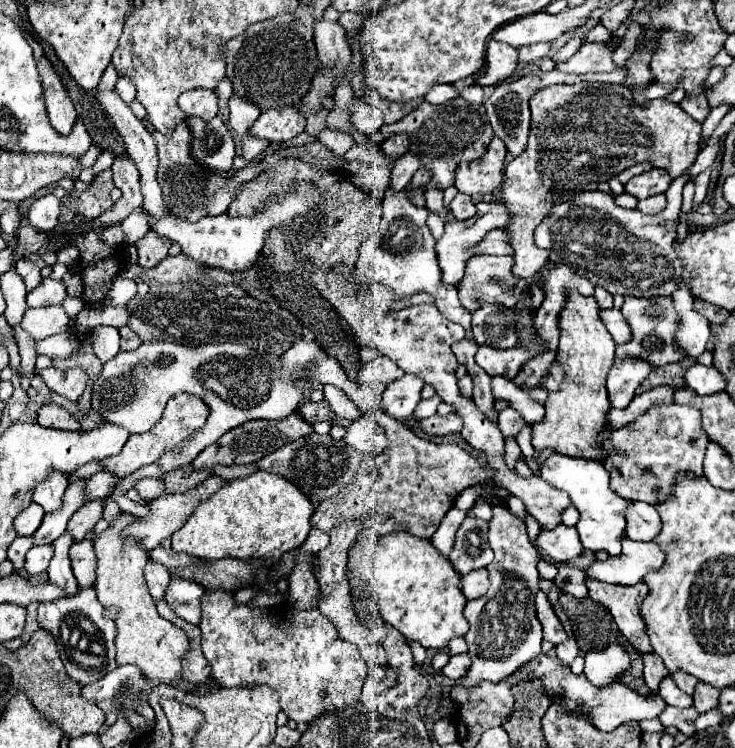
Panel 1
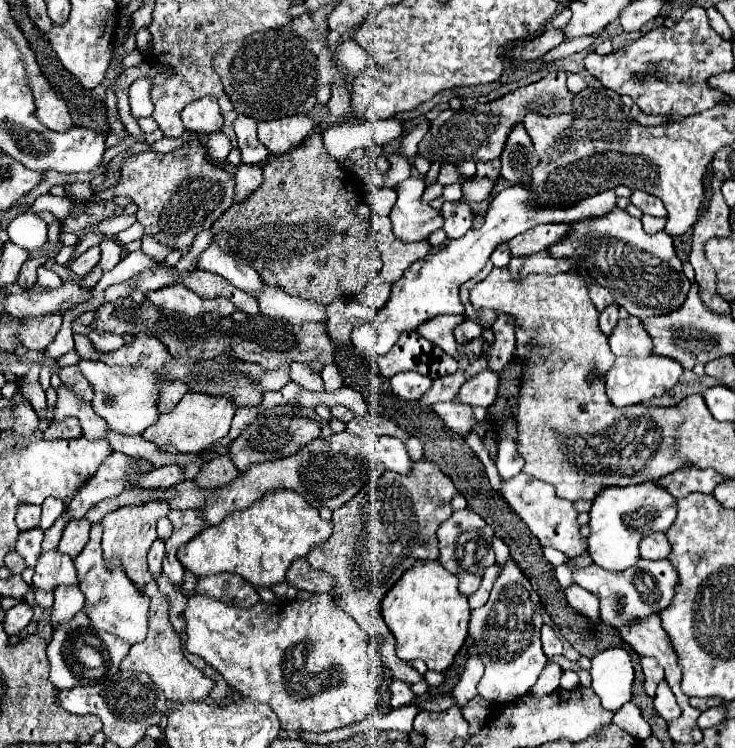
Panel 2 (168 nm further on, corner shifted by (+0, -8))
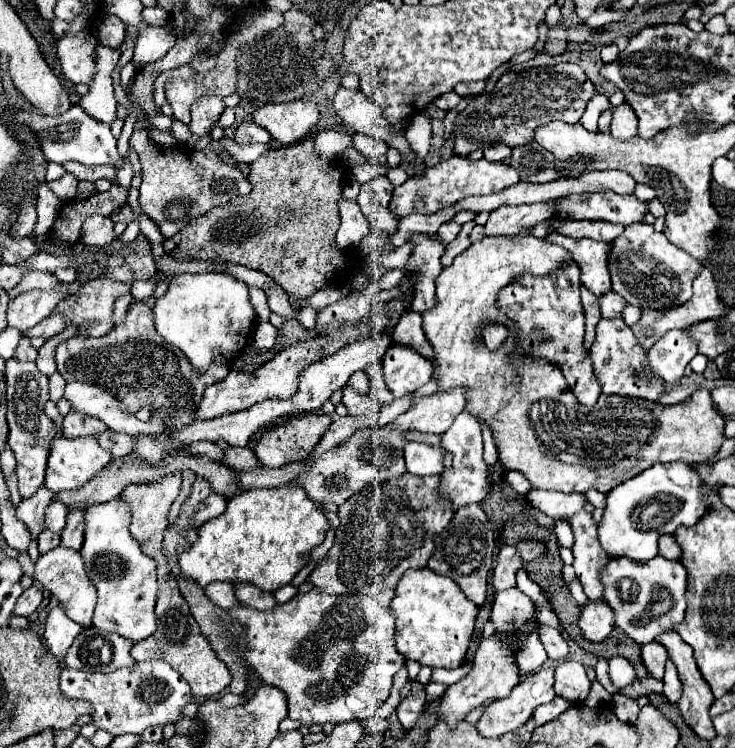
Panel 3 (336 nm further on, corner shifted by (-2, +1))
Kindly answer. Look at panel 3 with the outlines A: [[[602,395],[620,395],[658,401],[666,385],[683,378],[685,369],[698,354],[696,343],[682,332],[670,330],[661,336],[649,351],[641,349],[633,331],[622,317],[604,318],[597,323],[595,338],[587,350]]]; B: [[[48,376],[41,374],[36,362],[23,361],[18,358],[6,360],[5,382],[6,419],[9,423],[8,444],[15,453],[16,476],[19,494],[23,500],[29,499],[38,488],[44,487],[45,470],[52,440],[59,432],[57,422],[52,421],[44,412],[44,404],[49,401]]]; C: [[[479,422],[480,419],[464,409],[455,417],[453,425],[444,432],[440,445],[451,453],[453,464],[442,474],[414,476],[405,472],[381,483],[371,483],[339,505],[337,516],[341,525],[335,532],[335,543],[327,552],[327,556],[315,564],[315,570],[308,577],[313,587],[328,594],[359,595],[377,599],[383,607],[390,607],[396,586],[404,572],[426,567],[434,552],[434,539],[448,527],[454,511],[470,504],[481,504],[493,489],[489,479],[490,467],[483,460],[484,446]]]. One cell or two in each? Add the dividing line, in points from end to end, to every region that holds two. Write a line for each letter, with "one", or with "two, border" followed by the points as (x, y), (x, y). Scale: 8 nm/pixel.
A: two, border (647, 351), (647, 367), (666, 384)
B: one
C: two, border (442, 474), (439, 490), (449, 498), (451, 507), (454, 510)

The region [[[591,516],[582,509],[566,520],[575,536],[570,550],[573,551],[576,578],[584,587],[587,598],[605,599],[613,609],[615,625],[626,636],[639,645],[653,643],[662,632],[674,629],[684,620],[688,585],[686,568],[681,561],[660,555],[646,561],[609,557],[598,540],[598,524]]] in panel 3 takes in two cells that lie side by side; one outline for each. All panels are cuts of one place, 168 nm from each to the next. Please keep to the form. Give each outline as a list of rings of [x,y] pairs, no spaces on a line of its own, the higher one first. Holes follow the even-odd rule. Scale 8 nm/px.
[[[582,509],[575,512],[566,522],[575,536],[575,542],[570,550],[573,551],[572,565],[576,578],[584,587],[587,598],[595,600],[604,597],[600,571],[608,565],[611,557],[598,540],[598,524],[591,516],[589,512]]]
[[[654,556],[646,561],[611,558],[600,571],[605,603],[613,609],[615,625],[637,644],[653,643],[662,632],[674,629],[684,620],[688,576],[678,560]]]

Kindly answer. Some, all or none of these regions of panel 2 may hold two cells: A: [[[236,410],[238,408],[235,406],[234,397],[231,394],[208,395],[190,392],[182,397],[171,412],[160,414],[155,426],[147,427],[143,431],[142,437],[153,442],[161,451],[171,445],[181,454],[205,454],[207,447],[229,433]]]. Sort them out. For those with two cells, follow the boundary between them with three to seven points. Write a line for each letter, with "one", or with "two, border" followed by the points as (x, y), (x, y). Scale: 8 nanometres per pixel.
A: one

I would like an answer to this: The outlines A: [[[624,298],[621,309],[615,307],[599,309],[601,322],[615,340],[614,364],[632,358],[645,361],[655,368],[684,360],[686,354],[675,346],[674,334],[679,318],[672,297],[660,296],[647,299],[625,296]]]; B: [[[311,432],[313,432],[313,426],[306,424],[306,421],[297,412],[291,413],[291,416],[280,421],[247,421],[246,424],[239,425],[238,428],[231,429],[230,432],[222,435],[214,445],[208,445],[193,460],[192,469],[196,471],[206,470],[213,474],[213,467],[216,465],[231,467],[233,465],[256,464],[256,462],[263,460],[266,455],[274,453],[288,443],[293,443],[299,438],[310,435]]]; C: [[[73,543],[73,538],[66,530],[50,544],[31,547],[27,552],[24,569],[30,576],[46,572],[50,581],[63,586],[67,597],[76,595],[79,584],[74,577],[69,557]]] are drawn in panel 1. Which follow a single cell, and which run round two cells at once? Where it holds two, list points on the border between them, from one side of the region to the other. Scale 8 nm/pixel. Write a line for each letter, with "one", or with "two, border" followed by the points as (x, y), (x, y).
A: two, border (620, 309), (623, 320), (630, 329), (630, 339), (616, 344)
B: one
C: two, border (50, 543), (51, 557), (45, 569), (46, 571)

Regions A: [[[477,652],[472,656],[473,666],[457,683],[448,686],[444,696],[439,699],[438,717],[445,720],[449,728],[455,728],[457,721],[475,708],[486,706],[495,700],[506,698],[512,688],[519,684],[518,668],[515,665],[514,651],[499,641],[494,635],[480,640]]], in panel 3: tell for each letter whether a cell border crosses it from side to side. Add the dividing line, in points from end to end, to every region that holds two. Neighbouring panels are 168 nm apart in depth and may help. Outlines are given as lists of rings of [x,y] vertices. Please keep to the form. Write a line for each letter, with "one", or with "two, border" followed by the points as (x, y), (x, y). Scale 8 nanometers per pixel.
A: one

